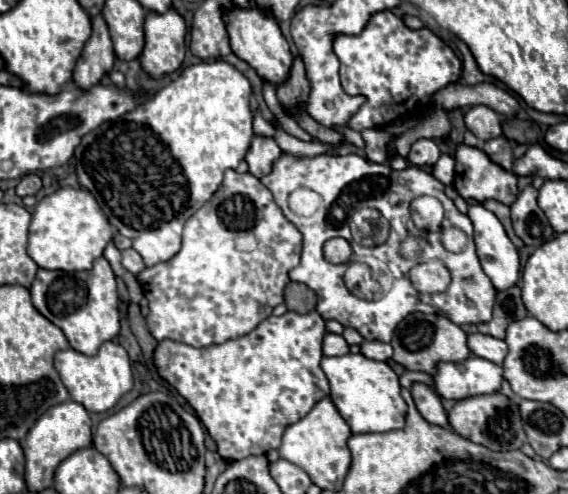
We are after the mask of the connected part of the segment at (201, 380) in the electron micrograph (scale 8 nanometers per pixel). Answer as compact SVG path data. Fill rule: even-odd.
M313 310L313 312L307 312L307 314L299 314L299 312L287 312L283 316L269 316L265 318L265 322L261 322L261 326L257 326L253 332L241 336L241 338L233 338L229 342L223 342L223 344L217 344L217 346L207 346L207 348L193 348L193 346L185 346L181 342L173 342L173 340L163 340L159 342L157 350L155 350L155 366L161 374L161 378L165 378L171 386L177 388L177 392L193 406L197 418L203 422L203 426L207 428L209 436L215 440L217 444L217 452L221 454L221 458L225 460L243 460L251 454L267 454L269 450L277 450L281 446L281 436L285 432L285 428L289 424L295 424L297 420L301 420L321 398L329 396L329 382L327 382L327 376L323 374L319 362L323 358L323 352L321 352L321 342L323 342L323 336L325 336L325 320Z

